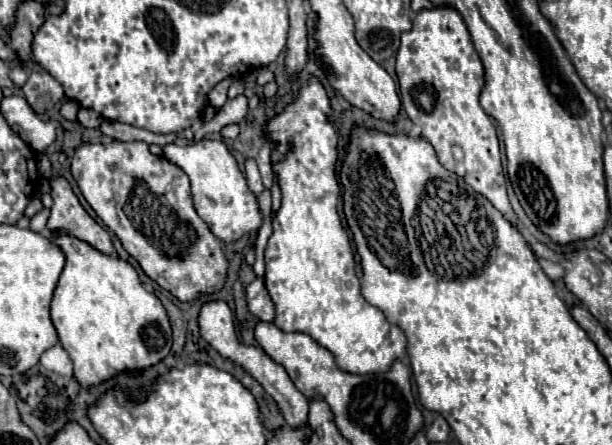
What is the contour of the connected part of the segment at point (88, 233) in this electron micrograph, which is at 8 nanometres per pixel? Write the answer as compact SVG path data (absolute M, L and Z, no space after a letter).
M51 178L51 196L53 196L53 208L51 216L47 220L49 232L61 232L71 238L83 240L95 250L113 256L115 248L111 242L111 236L103 226L99 226L81 206L77 196L73 194L69 182L65 178Z

